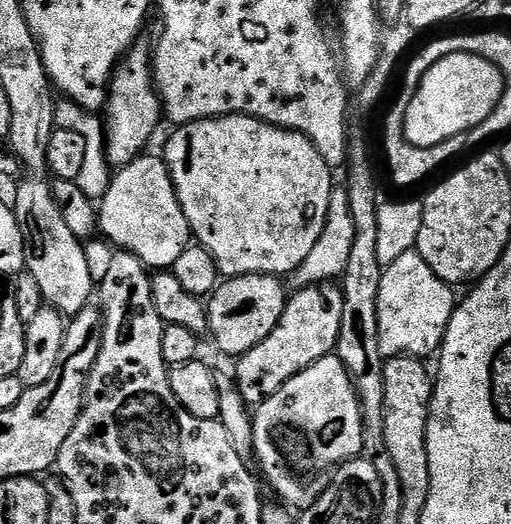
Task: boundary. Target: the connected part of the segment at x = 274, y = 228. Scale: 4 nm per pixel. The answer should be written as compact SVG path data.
M222 115L218 119L211 119L200 123L185 124L184 129L174 129L170 135L170 148L164 152L166 168L170 171L172 185L178 194L180 209L184 209L184 217L188 217L190 234L196 240L197 246L208 249L218 266L219 276L233 277L236 275L272 275L286 277L291 274L301 262L308 257L316 241L320 239L322 226L328 215L328 203L332 182L332 169L322 162L320 153L300 133L275 129L271 123L259 123L250 115Z

